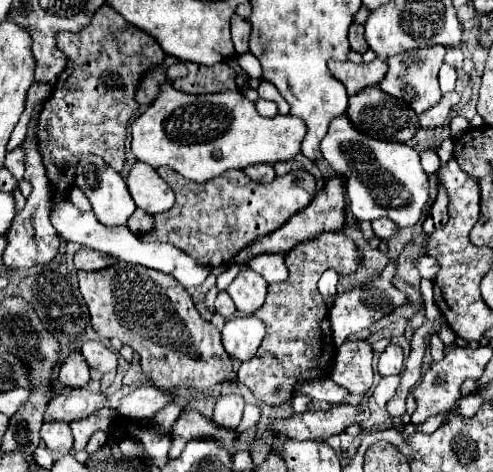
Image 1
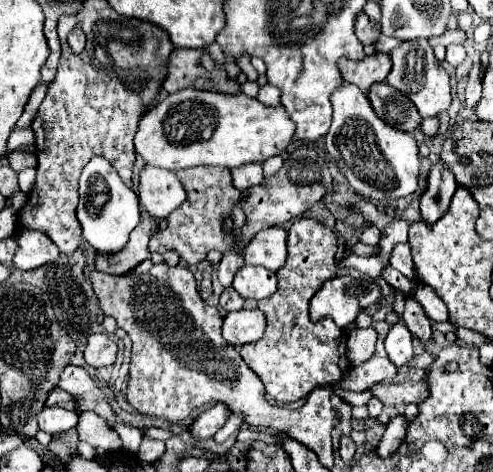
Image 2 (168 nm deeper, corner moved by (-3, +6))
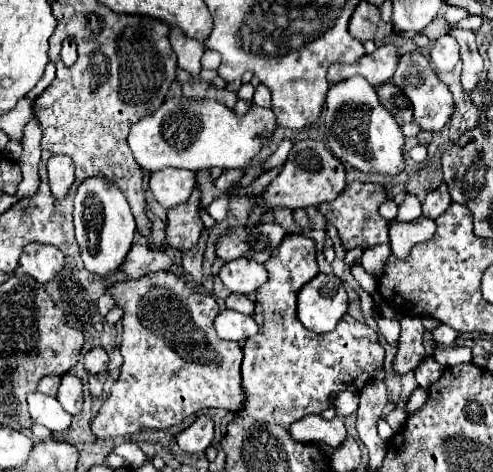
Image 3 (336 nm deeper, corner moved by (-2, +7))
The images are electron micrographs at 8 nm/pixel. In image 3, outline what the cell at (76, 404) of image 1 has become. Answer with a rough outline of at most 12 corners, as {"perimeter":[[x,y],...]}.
{"perimeter":[[44,376],[38,384],[38,392],[56,396],[60,376]]}

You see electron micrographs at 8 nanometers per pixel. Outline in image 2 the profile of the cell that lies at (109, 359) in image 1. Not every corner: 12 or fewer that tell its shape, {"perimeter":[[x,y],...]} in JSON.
{"perimeter":[[105,333],[91,335],[85,347],[87,365],[113,365],[117,345]]}

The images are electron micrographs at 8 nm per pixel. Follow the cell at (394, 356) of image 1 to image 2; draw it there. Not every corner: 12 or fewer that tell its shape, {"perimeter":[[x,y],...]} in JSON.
{"perimeter":[[405,325],[391,327],[385,337],[389,361],[403,367],[413,355]]}

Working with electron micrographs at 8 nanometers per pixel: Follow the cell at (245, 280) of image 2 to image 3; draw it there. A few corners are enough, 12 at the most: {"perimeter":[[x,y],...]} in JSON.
{"perimeter":[[248,258],[226,262],[220,278],[230,292],[258,290],[268,272]]}

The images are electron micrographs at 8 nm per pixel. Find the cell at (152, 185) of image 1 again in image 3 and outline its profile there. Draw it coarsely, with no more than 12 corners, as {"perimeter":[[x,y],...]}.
{"perimeter":[[180,168],[150,176],[164,208],[188,202],[196,176]]}

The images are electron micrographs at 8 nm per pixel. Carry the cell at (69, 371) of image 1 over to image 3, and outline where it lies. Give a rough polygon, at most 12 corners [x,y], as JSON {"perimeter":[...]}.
{"perimeter":[[66,372],[56,398],[66,412],[82,410],[82,382]]}

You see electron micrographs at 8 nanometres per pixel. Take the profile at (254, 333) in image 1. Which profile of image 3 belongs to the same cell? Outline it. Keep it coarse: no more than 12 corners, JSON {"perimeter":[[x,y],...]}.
{"perimeter":[[222,310],[214,320],[220,338],[242,342],[258,332],[254,318]]}

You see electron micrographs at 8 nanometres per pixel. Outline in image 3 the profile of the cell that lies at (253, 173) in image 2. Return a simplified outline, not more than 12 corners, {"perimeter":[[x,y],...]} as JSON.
{"perimeter":[[222,170],[214,188],[228,190],[240,182],[242,170]]}

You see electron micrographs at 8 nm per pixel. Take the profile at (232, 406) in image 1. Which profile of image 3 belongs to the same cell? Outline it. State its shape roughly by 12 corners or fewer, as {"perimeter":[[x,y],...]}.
{"perimeter":[[208,416],[178,434],[184,452],[204,452],[214,438]]}

